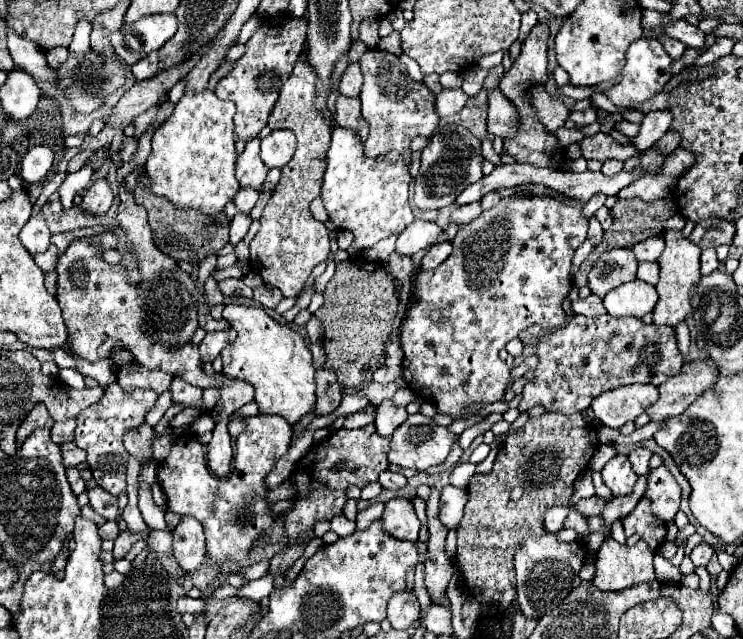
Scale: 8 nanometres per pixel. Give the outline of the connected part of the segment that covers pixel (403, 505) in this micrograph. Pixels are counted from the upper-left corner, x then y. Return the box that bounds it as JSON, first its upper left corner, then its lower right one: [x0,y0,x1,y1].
[381,498,421,542]

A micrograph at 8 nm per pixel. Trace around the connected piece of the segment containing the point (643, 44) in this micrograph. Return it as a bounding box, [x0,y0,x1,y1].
[605,38,671,108]

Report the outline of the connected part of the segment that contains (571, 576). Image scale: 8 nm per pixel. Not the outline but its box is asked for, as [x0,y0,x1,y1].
[515,532,588,618]

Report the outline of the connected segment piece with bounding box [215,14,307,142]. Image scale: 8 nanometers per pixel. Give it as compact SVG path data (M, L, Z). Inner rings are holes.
M289 14L267 16L261 20L261 28L245 44L245 54L235 62L233 72L217 82L215 94L221 100L231 100L237 106L235 114L235 140L249 142L259 136L267 126L267 118L279 98L279 90L291 76L295 62L303 52L303 36L307 22L303 18L291 18Z

